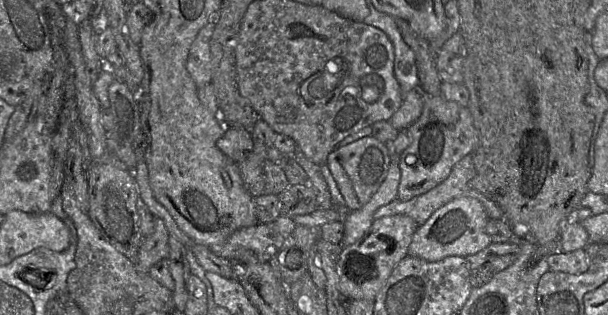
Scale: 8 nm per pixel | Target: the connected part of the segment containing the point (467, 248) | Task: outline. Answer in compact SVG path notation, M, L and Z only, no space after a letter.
M458 197L435 211L414 233L409 255L429 262L448 256L467 257L485 249L492 242L485 231L489 217L480 201L471 197Z

